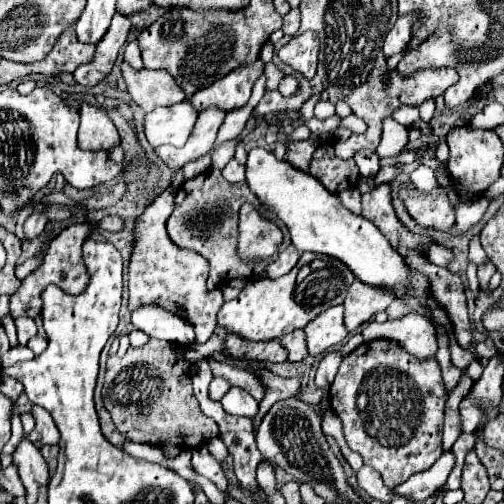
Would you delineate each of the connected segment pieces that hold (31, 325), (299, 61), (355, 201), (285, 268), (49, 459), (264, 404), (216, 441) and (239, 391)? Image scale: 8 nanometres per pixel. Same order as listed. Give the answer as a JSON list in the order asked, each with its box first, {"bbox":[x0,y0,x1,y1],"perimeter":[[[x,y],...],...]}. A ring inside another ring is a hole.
[{"bbox":[15,316,37,346],"perimeter":[[[22,316],[15,319],[15,326],[17,329],[17,336],[19,336],[19,344],[25,346],[29,342],[29,338],[33,338],[37,334],[35,328],[35,321],[33,318]]]},{"bbox":[279,32,319,78],"perimeter":[[[303,32],[279,50],[280,60],[305,78],[313,78],[318,66],[319,37],[315,32]]]},{"bbox":[338,188,361,215],"perimeter":[[[348,188],[338,194],[341,203],[354,214],[361,215],[361,194],[357,188]]]},{"bbox":[265,246,301,278],"perimeter":[[[289,246],[289,248],[283,250],[273,262],[269,262],[269,266],[265,268],[265,276],[269,276],[269,278],[279,278],[279,276],[291,272],[291,268],[297,264],[299,256],[301,256],[301,252],[293,250],[293,246]]]},{"bbox":[41,446,59,476],"perimeter":[[[41,446],[41,454],[43,454],[45,462],[49,464],[49,476],[53,476],[53,474],[55,474],[55,468],[57,468],[59,446]]]},{"bbox":[253,368,299,428],"perimeter":[[[259,368],[257,372],[259,372],[259,374],[257,374],[259,380],[263,382],[265,396],[261,398],[261,402],[259,402],[259,412],[257,412],[255,418],[253,418],[253,426],[255,426],[255,428],[259,426],[259,422],[263,420],[263,416],[267,414],[267,410],[269,410],[275,402],[285,400],[285,398],[293,396],[293,394],[299,390],[297,380],[293,380],[293,378],[279,378],[279,376],[275,376],[273,372],[269,372],[267,368]]]},{"bbox":[206,437,228,463],"perimeter":[[[219,437],[212,438],[206,443],[210,454],[220,463],[228,456],[228,450]]]},{"bbox":[221,386,257,418],"perimeter":[[[231,386],[229,392],[221,398],[221,404],[225,408],[225,412],[235,414],[235,416],[247,416],[253,418],[253,414],[257,412],[257,400],[243,388]]]}]

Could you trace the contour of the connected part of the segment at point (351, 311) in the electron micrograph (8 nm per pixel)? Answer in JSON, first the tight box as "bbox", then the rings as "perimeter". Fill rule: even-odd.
{"bbox":[343,280,395,332],"perimeter":[[[355,280],[349,288],[345,302],[343,302],[347,330],[353,332],[361,324],[365,324],[373,314],[383,312],[393,302],[393,298],[395,298],[393,290],[369,286],[361,280]]]}

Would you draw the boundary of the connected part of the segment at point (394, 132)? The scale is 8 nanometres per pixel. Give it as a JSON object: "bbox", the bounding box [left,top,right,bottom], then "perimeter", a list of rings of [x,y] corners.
{"bbox":[377,118,407,158],"perimeter":[[[385,118],[383,120],[383,136],[381,136],[381,144],[377,146],[377,156],[379,158],[387,158],[387,156],[399,156],[403,146],[407,144],[407,130],[395,122],[393,118]]]}

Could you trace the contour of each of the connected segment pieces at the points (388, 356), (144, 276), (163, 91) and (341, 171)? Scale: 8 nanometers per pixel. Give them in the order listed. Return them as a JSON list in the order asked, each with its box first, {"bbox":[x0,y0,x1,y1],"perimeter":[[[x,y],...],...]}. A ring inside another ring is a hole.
[{"bbox":[329,340,447,488],"perimeter":[[[395,340],[363,342],[343,358],[329,390],[329,402],[343,422],[347,446],[361,454],[389,488],[427,470],[441,456],[447,390],[435,358],[419,362]]]},{"bbox":[129,186,224,342],"perimeter":[[[169,186],[153,204],[139,216],[135,232],[135,248],[129,264],[129,310],[145,304],[157,304],[173,314],[189,320],[195,326],[195,342],[209,340],[217,326],[217,313],[224,303],[221,289],[207,290],[207,260],[191,250],[181,250],[171,242],[165,222],[173,212],[177,188]]]},{"bbox":[121,62,185,112],"perimeter":[[[125,62],[121,68],[133,102],[145,112],[151,112],[159,106],[177,104],[185,98],[183,90],[177,86],[171,74],[165,74],[165,70],[133,70]]]},{"bbox":[309,144,359,194],"perimeter":[[[321,144],[311,160],[309,172],[317,178],[321,178],[321,184],[331,190],[333,194],[337,194],[341,188],[345,188],[349,182],[351,186],[355,186],[357,178],[359,178],[359,168],[355,164],[355,160],[343,160],[337,158],[333,152],[333,146]],[[351,176],[351,180],[349,180]]]}]

